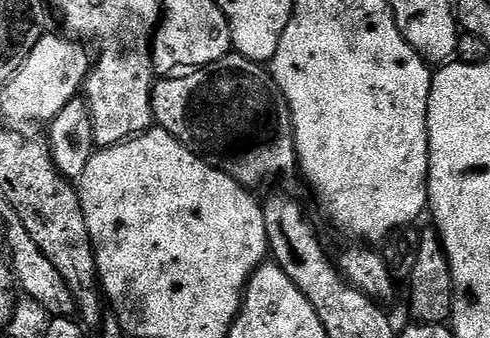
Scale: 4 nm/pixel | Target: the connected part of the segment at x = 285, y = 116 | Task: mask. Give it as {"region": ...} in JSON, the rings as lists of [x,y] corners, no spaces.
{"region":[[[228,54],[207,65],[205,70],[187,70],[182,74],[156,79],[151,97],[154,123],[158,127],[173,134],[173,138],[177,138],[190,152],[218,166],[244,188],[255,190],[270,176],[287,176],[291,171],[296,171],[299,156],[295,152],[295,127],[291,121],[291,111],[283,91],[275,84],[274,75],[264,65],[254,64],[249,58],[238,54]]]}

